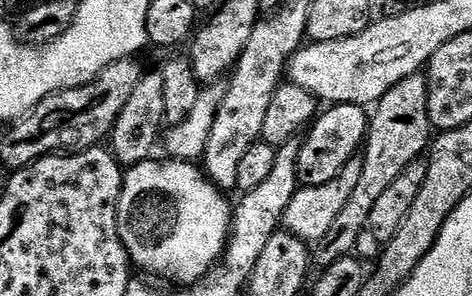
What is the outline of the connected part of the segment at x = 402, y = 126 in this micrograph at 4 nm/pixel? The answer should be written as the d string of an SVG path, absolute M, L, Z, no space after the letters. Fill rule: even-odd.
M423 73L411 74L406 76L406 80L394 84L394 88L390 88L390 92L375 103L370 114L368 137L364 139L362 147L362 176L346 208L342 208L341 214L335 218L330 232L326 232L326 236L311 247L310 262L313 267L325 268L353 253L352 249L360 242L360 233L363 235L367 231L370 208L374 208L382 192L386 192L386 188L390 188L390 184L394 184L394 180L406 172L409 164L417 161L429 149L433 138L428 111L428 79Z

